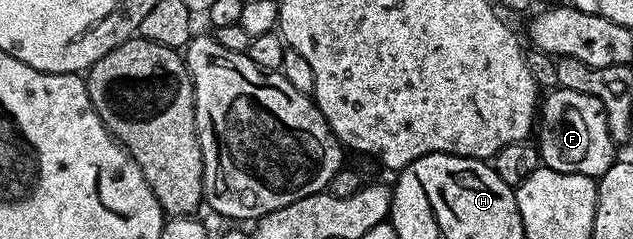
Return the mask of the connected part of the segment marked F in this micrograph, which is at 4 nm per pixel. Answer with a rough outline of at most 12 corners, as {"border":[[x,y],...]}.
{"border":[[558,86],[539,107],[542,164],[600,177],[615,161],[599,97]]}

